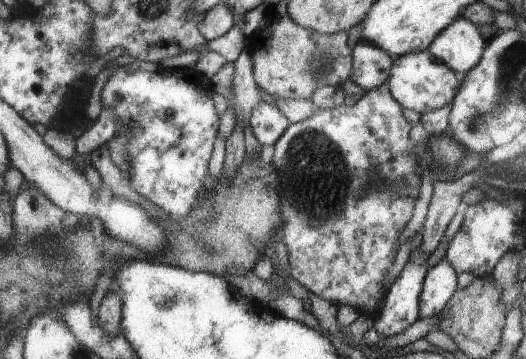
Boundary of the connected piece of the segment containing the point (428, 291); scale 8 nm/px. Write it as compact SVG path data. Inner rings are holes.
M443 258L428 268L420 296L420 318L439 314L456 293L458 272Z

